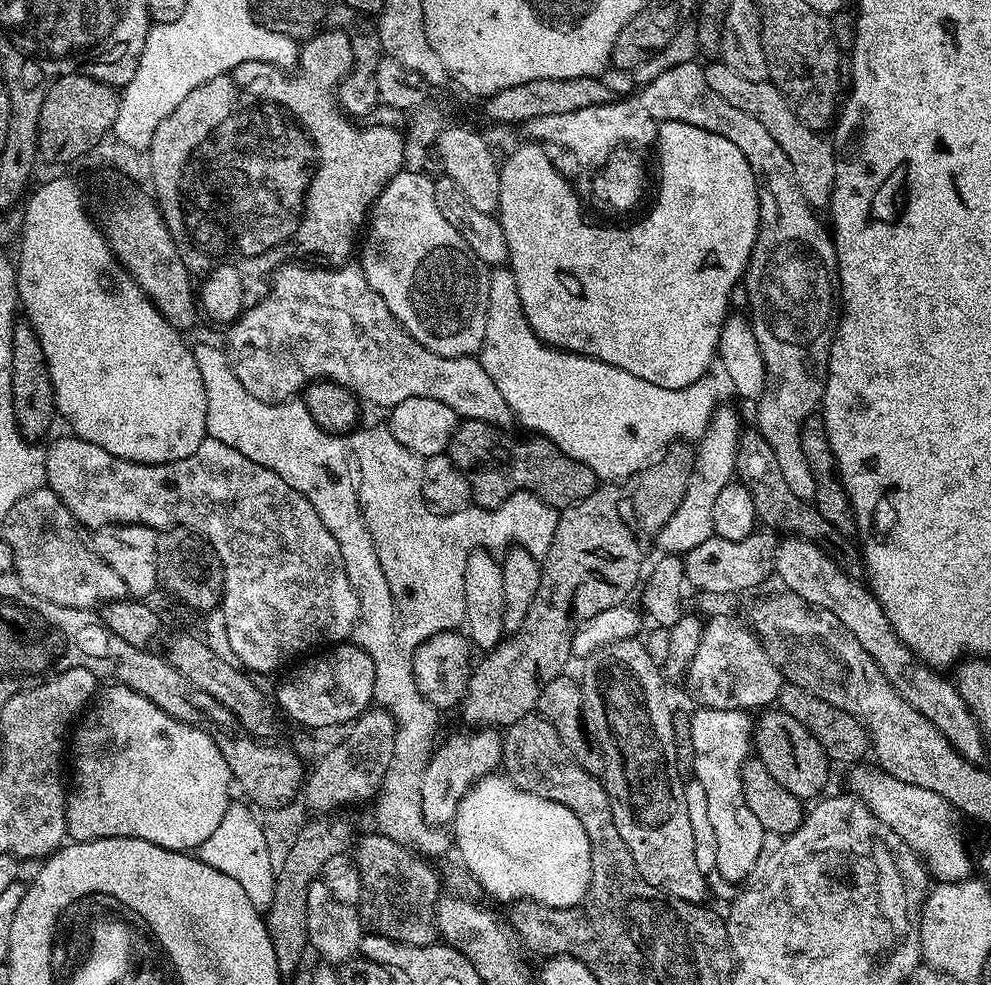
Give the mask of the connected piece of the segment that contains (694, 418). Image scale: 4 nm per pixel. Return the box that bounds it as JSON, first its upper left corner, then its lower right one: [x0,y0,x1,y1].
[478,266,718,482]

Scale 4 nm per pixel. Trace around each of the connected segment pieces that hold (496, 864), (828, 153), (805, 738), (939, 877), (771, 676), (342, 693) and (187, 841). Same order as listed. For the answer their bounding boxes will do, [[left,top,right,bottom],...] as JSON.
[[450,774,590,908],[703,62,836,210],[754,707,830,802],[848,766,974,884],[687,616,786,710],[274,642,374,729],[66,682,234,852]]

